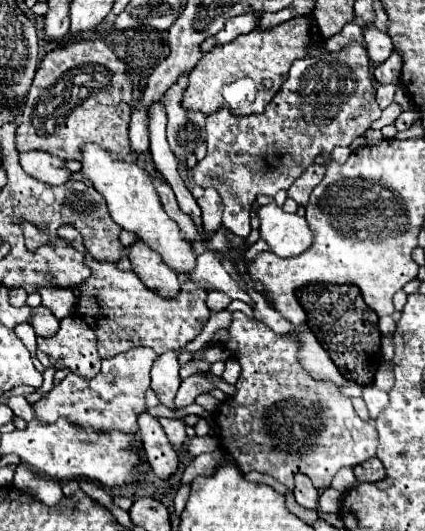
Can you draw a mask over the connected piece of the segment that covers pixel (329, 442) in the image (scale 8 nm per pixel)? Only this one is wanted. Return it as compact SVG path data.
M233 313L233 321L231 321L231 325L229 325L229 329L227 329L227 335L229 335L229 339L227 339L227 343L223 343L223 347L229 351L229 355L231 355L233 359L239 361L239 365L241 365L241 377L239 377L239 381L237 381L237 385L235 385L235 387L237 387L235 395L233 395L233 397L227 397L227 399L217 407L217 411L213 413L213 421L215 421L215 427L219 429L221 447L235 459L237 467L239 467L243 473L249 473L249 471L267 473L267 475L275 477L279 483L283 483L289 491L293 489L293 477L295 477L295 473L303 473L303 475L307 475L307 477L313 481L313 485L315 485L317 489L329 489L333 477L337 475L337 471L339 471L341 467L355 467L355 465L359 465L359 463L363 463L363 461L367 461L367 459L371 459L371 457L375 455L375 449L377 449L377 429L375 429L375 425L373 425L371 421L361 421L361 419L357 417L357 413L355 413L355 409L353 409L353 405L351 405L351 399L341 393L341 387L339 387L339 385L333 385L331 381L311 379L311 375L307 375L307 371L303 371L303 367L301 367L301 363L299 363L299 359L297 359L297 351L299 351L299 347L301 347L297 335L279 335L279 333L271 331L265 323L261 323L261 321L257 321L257 319L251 319L251 317L247 317L245 313Z

